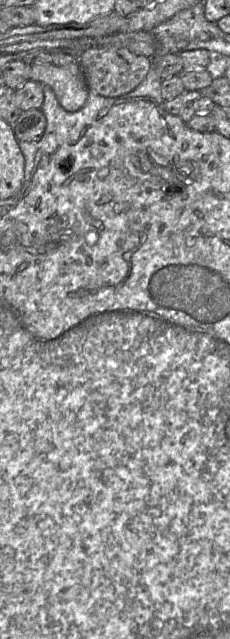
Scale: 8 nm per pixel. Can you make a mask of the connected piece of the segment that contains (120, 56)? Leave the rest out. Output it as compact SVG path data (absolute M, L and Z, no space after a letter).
M122 47L89 48L80 54L80 66L85 76L89 91L107 98L126 95L136 89L146 78L153 66L151 58L135 55Z

